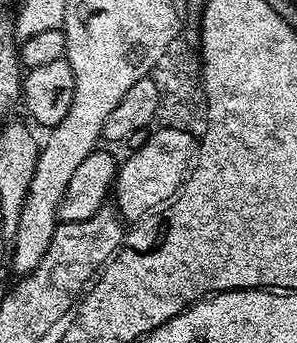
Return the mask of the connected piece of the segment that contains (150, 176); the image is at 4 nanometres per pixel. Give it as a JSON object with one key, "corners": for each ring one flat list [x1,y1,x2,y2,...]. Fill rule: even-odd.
{"corners":[[159,127,151,131,150,140,143,149,131,151,127,156,118,169,112,200,123,221,137,222,178,195,196,159,196,136,184,129]]}

